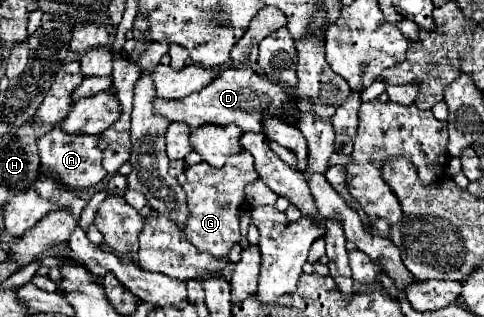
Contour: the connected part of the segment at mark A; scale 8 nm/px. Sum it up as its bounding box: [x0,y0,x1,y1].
[38,126,106,190]

